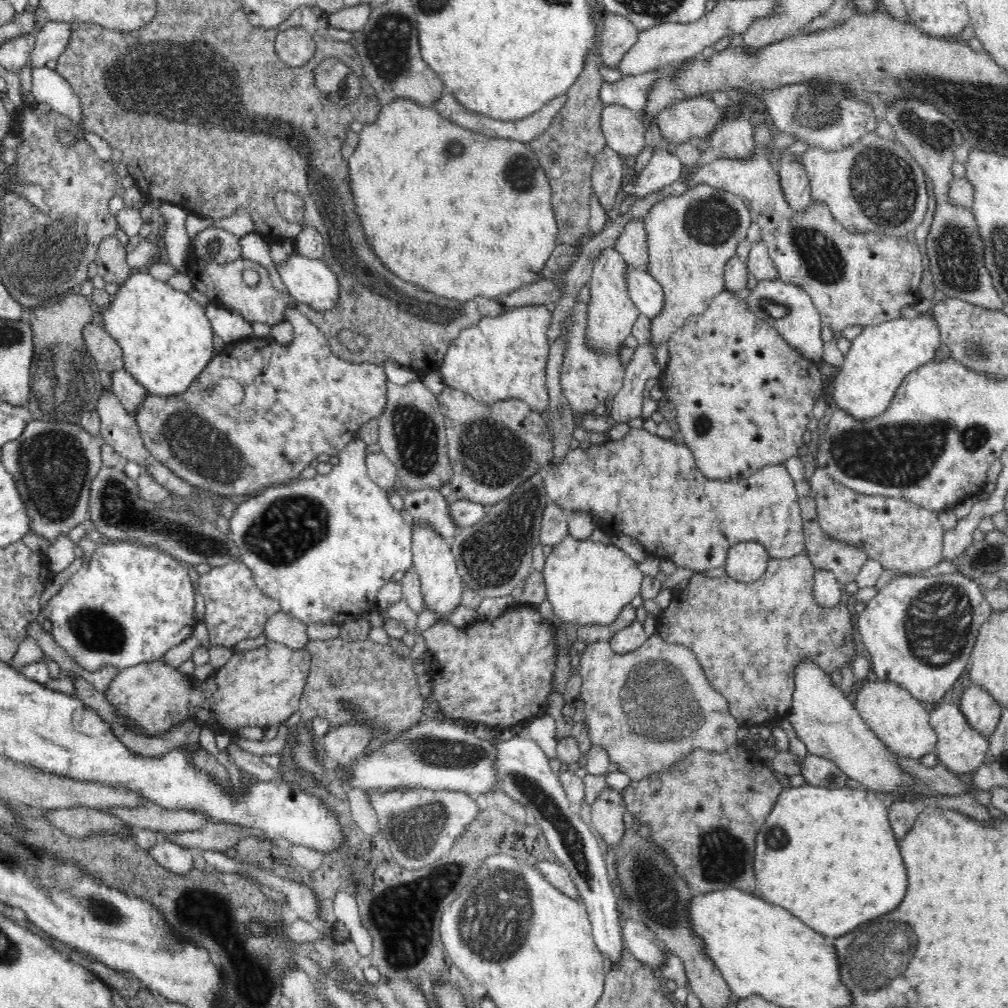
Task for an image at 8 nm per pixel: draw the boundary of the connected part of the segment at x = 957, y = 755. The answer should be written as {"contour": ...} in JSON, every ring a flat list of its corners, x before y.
{"contour":[[940,702,929,710,929,723,937,736,934,752,941,765,955,775,968,775,988,759,989,742,987,737,972,728,965,719,960,707,950,702]]}

